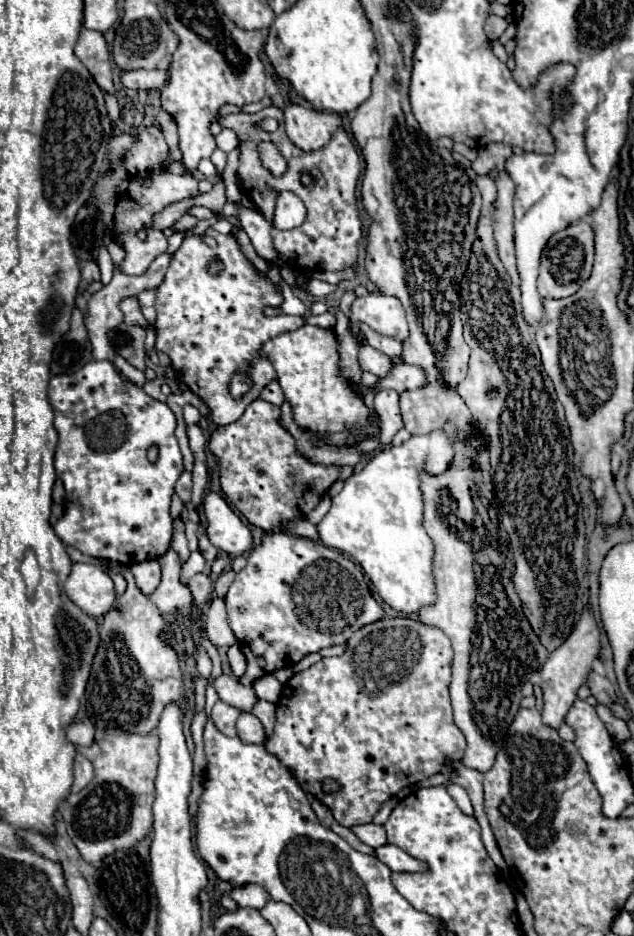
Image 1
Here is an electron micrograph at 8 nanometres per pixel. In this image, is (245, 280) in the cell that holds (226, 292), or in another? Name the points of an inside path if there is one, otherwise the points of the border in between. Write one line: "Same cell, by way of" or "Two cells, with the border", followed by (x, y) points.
Same cell, by way of (235, 286)

